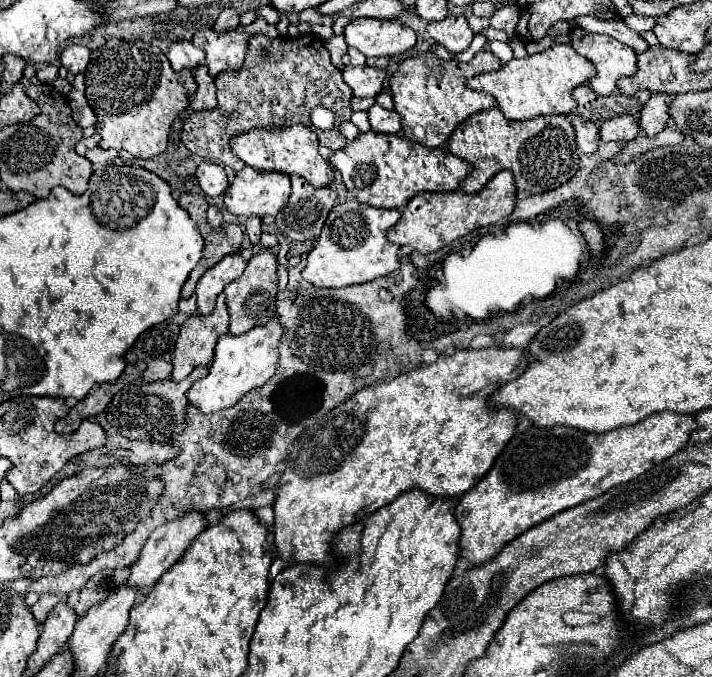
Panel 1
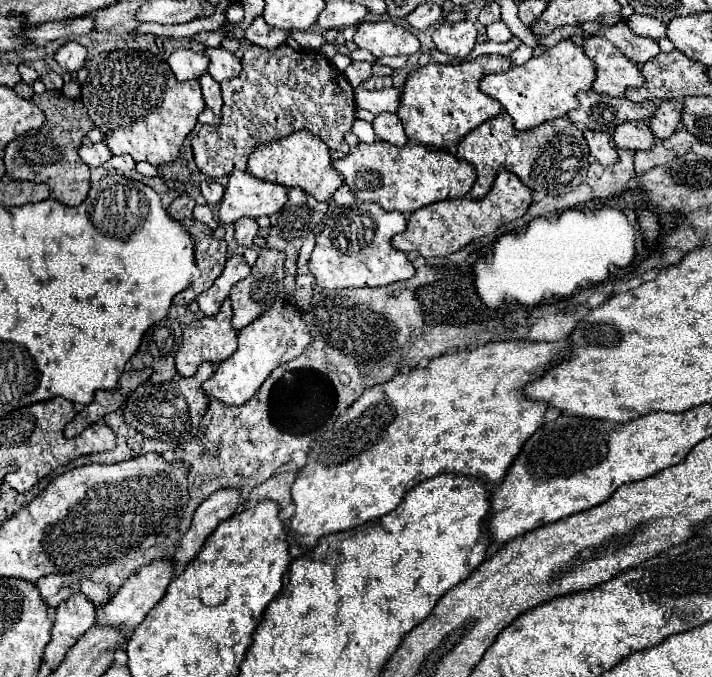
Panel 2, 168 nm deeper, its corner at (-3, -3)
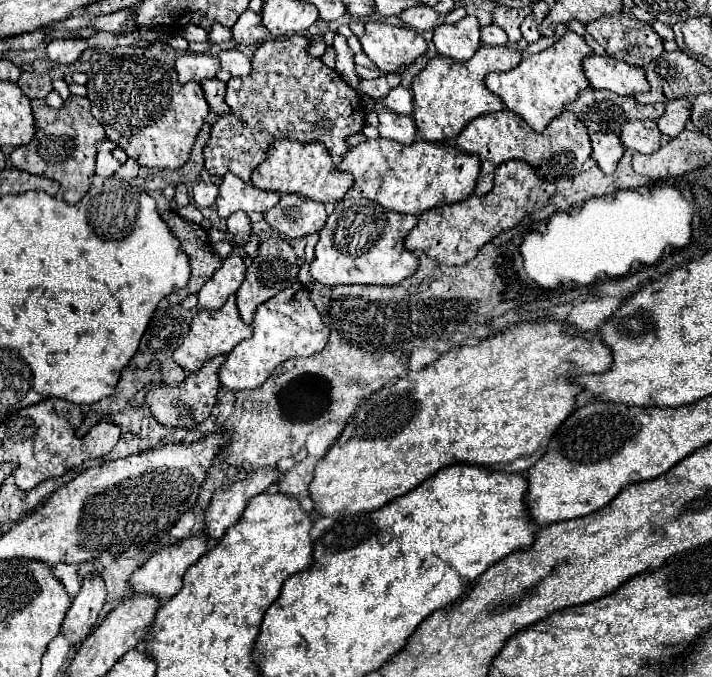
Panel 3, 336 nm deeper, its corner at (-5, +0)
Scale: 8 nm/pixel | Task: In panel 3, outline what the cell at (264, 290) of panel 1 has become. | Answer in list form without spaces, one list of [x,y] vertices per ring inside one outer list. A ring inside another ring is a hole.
[[[268,239],[264,243],[260,243],[258,255],[254,257],[254,263],[248,267],[246,279],[242,281],[242,285],[240,285],[238,293],[236,293],[238,311],[240,311],[242,321],[250,325],[256,307],[266,303],[268,299],[272,299],[282,289],[290,287],[296,281],[296,275],[298,275],[298,257],[296,257],[296,253],[294,253],[294,249],[290,247],[288,241],[284,241],[284,239],[278,239],[278,241]]]

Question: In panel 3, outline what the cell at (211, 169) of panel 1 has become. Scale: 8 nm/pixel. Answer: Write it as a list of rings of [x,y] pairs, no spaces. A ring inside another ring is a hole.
[[[198,183],[192,189],[192,199],[198,207],[212,207],[218,197],[218,185],[214,183]]]

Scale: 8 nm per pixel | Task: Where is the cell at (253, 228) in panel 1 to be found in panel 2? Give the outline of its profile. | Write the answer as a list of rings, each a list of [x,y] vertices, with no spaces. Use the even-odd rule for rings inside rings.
[[[240,218],[234,224],[234,230],[236,230],[234,232],[236,242],[240,242],[240,246],[244,246],[244,248],[252,248],[252,240],[254,240],[254,236],[258,232],[256,220],[252,220],[252,218]]]

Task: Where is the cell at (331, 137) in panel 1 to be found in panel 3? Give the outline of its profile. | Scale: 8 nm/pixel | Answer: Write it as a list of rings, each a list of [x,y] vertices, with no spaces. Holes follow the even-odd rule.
[[[304,35],[280,37],[264,41],[252,55],[252,71],[248,77],[232,77],[226,85],[226,103],[230,113],[218,117],[218,121],[210,127],[210,139],[204,147],[204,167],[210,175],[224,177],[226,173],[234,173],[244,181],[250,181],[250,173],[256,165],[262,163],[266,157],[266,149],[274,143],[274,139],[288,137],[292,141],[310,143],[320,141],[328,147],[334,163],[340,163],[344,153],[350,151],[346,139],[354,133],[360,133],[364,127],[366,107],[360,95],[344,83],[344,79],[330,67],[326,67],[320,59],[310,57],[306,53],[308,39]],[[328,119],[330,127],[320,127],[320,121]]]

